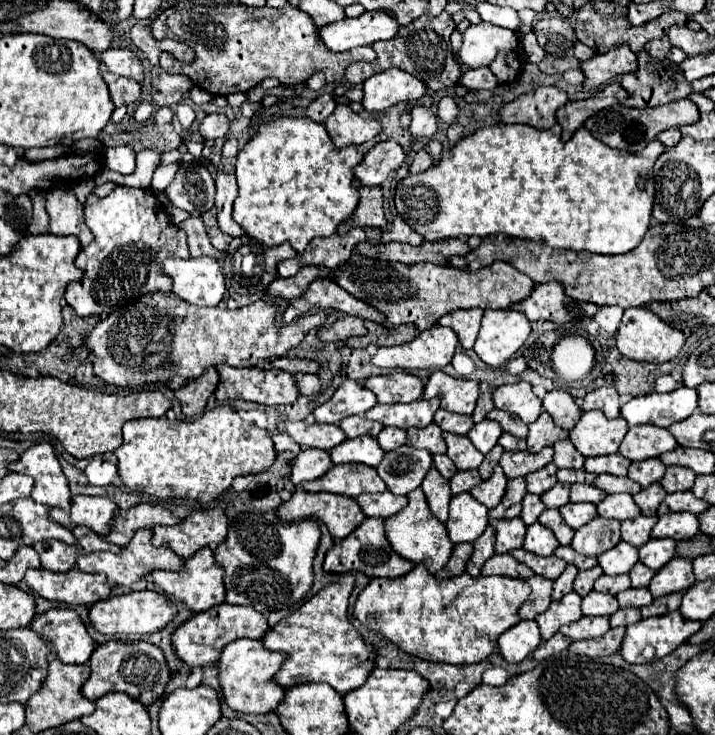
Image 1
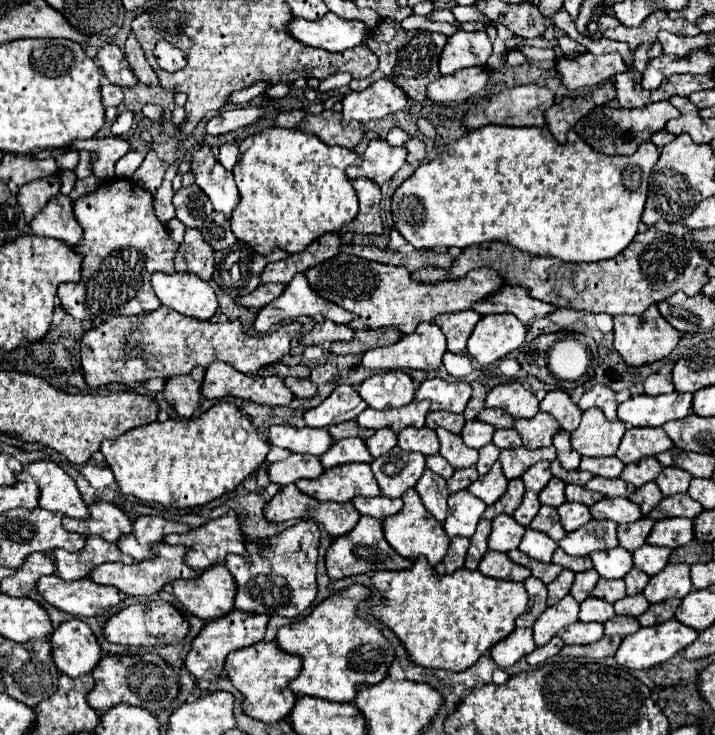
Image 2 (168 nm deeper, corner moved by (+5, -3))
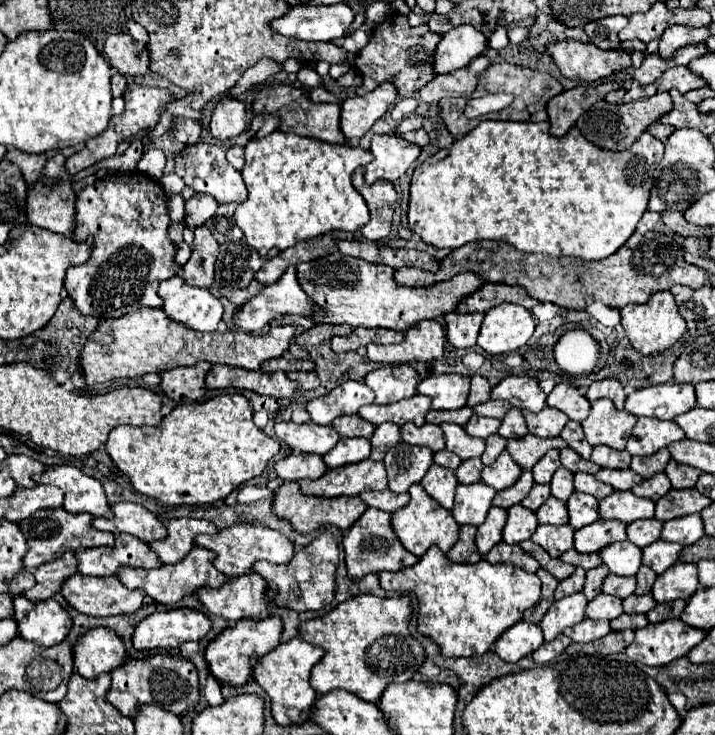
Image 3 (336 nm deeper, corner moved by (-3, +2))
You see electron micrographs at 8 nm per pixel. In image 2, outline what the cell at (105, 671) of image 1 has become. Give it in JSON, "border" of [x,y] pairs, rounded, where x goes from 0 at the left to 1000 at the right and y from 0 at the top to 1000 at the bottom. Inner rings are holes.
{"border":[[[214,887],[192,893],[144,893],[141,903],[136,903],[127,917],[133,922],[133,936],[124,941],[122,955],[136,969],[150,969],[152,963],[175,955],[197,961],[211,971],[222,971],[225,966],[236,963],[250,944],[250,920],[222,890]]]}

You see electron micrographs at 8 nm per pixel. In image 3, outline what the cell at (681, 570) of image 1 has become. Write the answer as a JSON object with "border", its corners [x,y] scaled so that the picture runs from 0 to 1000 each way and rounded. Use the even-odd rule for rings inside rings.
{"border":[[[944,766],[919,785],[910,807],[919,820],[936,820],[944,815],[964,815],[975,801],[975,771],[964,766]]]}

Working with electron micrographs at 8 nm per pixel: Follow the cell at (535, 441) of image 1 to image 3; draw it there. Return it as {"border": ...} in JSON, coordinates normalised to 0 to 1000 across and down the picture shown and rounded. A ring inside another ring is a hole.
{"border":[[[762,554],[759,559],[754,562],[743,562],[743,559],[734,559],[731,562],[734,573],[737,573],[737,581],[740,581],[740,589],[743,592],[751,592],[751,595],[782,595],[785,584],[790,581],[790,576],[796,573],[782,556],[773,556],[773,554]]]}

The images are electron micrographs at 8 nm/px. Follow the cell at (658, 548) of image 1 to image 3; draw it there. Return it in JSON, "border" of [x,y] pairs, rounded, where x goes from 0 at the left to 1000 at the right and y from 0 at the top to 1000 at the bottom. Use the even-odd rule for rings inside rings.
{"border":[[[922,733],[899,747],[899,769],[910,771],[922,782],[947,766],[950,750],[952,750],[950,739],[936,739],[936,736]]]}

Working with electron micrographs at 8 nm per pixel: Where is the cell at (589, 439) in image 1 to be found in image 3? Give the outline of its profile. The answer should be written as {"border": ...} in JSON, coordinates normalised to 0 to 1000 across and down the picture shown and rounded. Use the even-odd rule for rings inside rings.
{"border":[[[835,543],[827,548],[827,562],[813,576],[813,581],[824,605],[874,611],[888,573],[888,565],[880,565],[877,559],[863,559],[855,543]]]}

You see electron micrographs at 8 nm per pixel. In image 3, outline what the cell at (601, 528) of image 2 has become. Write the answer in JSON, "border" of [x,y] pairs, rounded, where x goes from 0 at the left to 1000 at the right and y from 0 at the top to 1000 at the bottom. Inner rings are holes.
{"border":[[[835,706],[832,712],[804,722],[804,747],[810,752],[835,752],[843,744],[860,736],[874,736],[874,733],[877,733],[874,712]]]}

